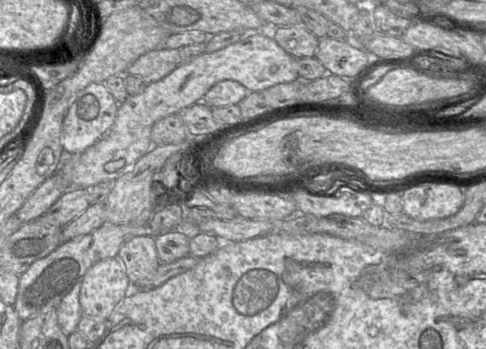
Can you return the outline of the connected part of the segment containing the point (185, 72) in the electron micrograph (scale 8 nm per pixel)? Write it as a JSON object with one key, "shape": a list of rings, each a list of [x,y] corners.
{"shape":[[[270,29],[261,30],[221,50],[204,52],[192,61],[180,64],[161,80],[147,84],[142,93],[128,96],[119,104],[109,132],[79,155],[65,155],[56,172],[61,172],[66,178],[69,189],[91,188],[104,181],[115,181],[151,150],[151,131],[157,121],[202,101],[204,95],[216,83],[234,80],[242,84],[248,92],[262,92],[273,85],[298,79],[297,58],[277,44],[271,36]]]}

